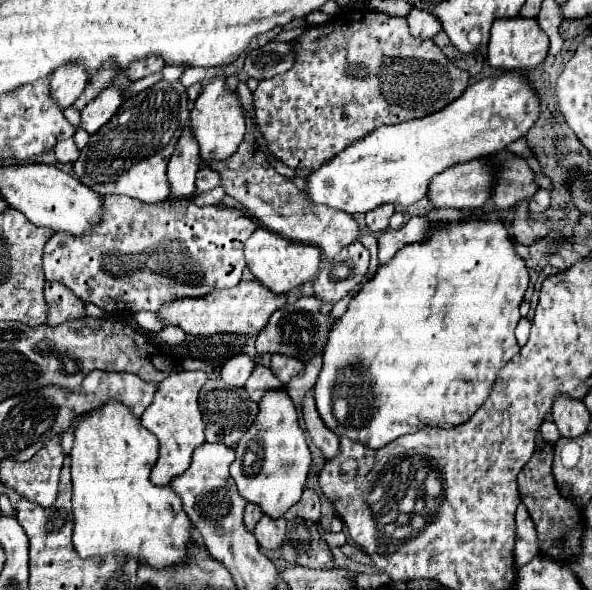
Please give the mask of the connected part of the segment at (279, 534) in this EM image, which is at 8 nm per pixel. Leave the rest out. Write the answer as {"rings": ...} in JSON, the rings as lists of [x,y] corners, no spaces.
{"rings":[[[262,516],[254,528],[254,536],[260,548],[272,548],[272,550],[282,544],[284,532],[286,532],[286,518],[270,520],[270,516]]]}

